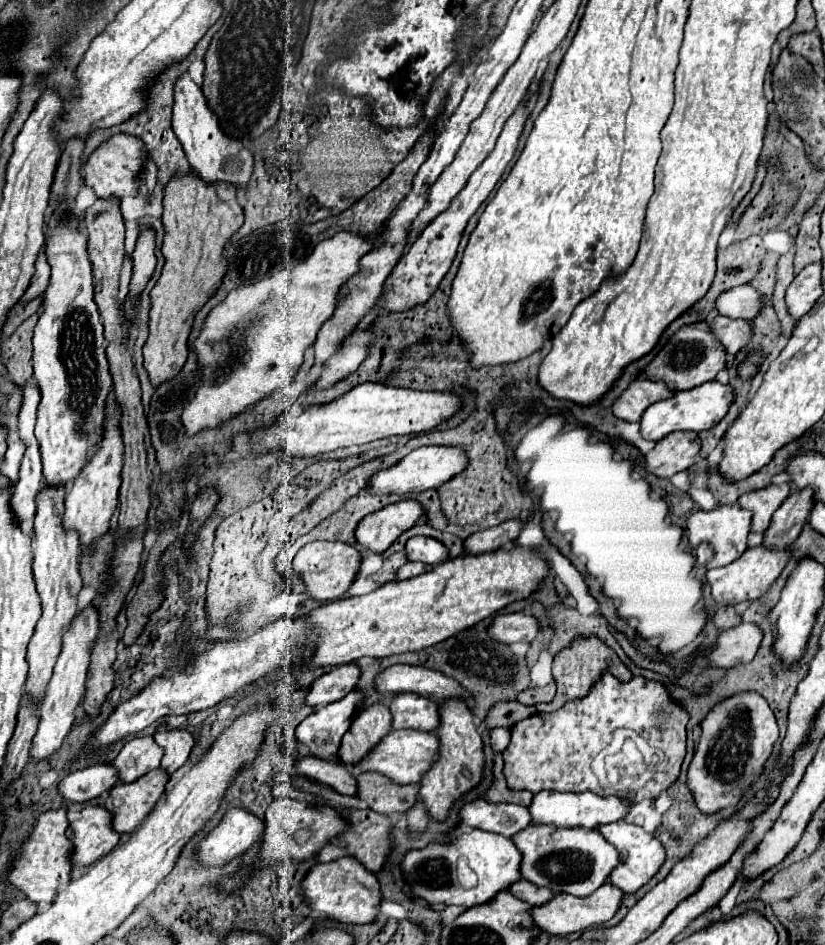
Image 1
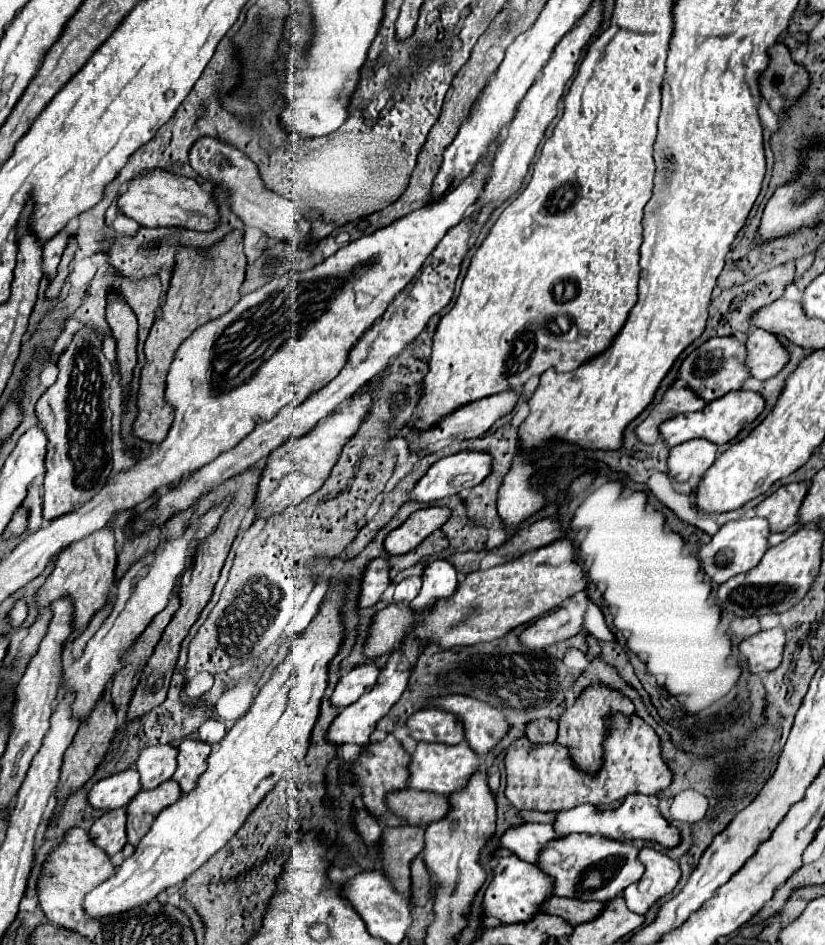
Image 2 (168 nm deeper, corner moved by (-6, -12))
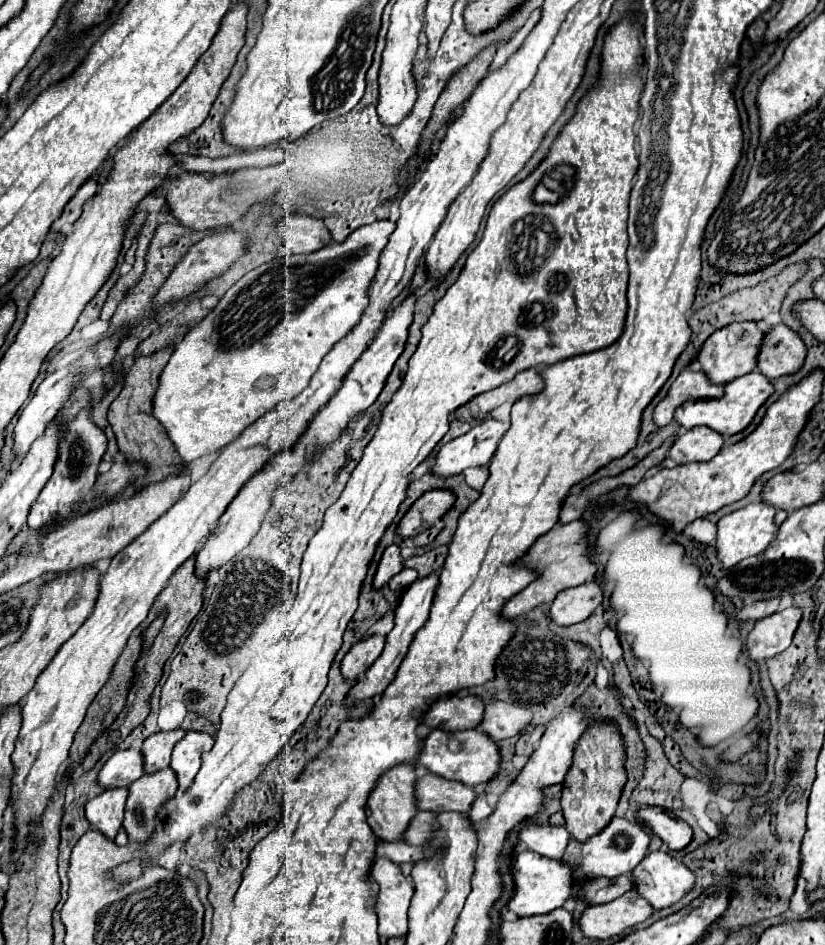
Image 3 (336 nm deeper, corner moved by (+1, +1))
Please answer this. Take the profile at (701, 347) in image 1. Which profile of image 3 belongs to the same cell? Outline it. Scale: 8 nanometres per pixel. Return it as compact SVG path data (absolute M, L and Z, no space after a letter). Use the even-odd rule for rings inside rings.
M738 322L730 324L722 330L716 330L702 346L698 354L698 362L702 364L702 370L708 374L712 384L728 384L744 374L750 374L756 368L756 356L760 352L760 344L764 340L766 332L762 332L756 322Z

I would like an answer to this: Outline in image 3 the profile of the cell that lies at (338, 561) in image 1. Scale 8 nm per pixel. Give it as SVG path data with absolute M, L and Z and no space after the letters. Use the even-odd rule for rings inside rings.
M392 544L384 550L384 556L380 560L380 566L378 566L378 572L374 576L374 588L382 588L388 584L388 580L392 576L396 576L400 570L404 568L404 560L400 556L400 546Z

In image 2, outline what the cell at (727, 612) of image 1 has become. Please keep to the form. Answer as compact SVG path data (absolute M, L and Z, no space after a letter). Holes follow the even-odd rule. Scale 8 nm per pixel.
M735 617L735 619L731 621L731 633L733 633L735 637L739 637L739 639L747 639L747 637L759 633L759 631L761 631L761 629L759 629L757 617Z

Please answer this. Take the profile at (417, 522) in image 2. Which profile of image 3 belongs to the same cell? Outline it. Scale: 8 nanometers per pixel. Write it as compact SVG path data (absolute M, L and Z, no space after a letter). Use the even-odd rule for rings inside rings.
M444 488L428 490L410 506L396 532L404 538L418 536L420 532L428 530L436 520L440 520L454 506L454 500L456 496L452 490L444 490Z

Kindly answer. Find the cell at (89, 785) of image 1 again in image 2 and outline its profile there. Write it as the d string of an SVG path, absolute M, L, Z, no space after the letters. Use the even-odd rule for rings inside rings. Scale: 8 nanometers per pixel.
M127 769L123 773L115 773L97 781L91 787L87 801L93 809L119 809L125 807L135 793L139 793L139 787L139 773L135 769Z

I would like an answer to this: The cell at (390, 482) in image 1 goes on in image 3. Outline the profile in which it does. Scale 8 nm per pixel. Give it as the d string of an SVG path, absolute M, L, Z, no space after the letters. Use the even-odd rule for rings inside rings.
M496 418L480 422L464 436L454 438L440 448L432 472L438 476L456 476L470 466L486 466L508 428L508 422Z

